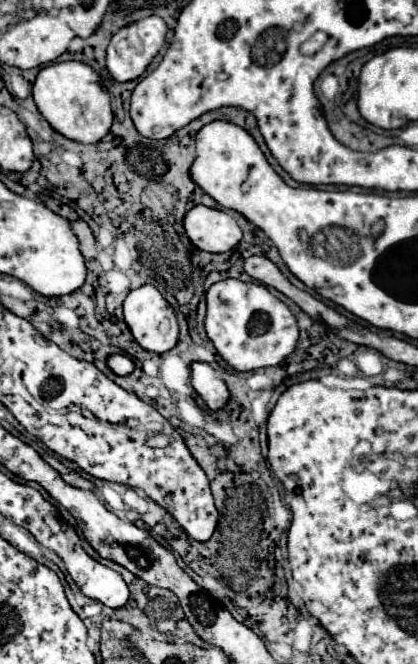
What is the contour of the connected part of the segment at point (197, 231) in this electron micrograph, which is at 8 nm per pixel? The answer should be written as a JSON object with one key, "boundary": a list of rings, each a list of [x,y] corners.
{"boundary":[[[205,205],[193,207],[185,219],[185,233],[191,243],[207,253],[231,251],[241,241],[241,229],[231,215]]]}

